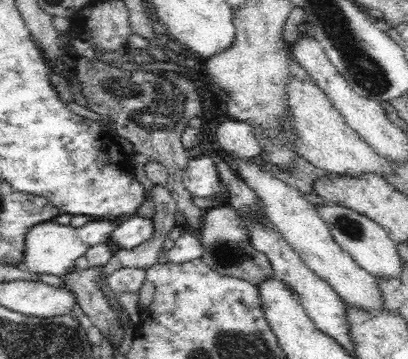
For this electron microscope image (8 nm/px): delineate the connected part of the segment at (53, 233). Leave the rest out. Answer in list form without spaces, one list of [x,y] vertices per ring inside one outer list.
[[[91,219],[81,228],[61,225],[56,220],[36,224],[25,236],[24,267],[37,274],[54,274],[61,276],[69,271],[77,270],[75,260],[85,255],[91,246],[110,244],[112,233],[121,221],[109,219]]]

